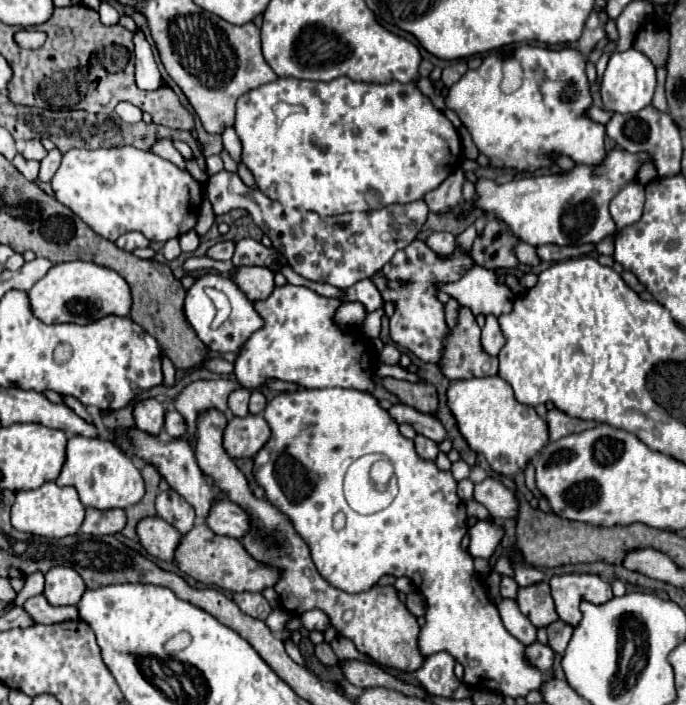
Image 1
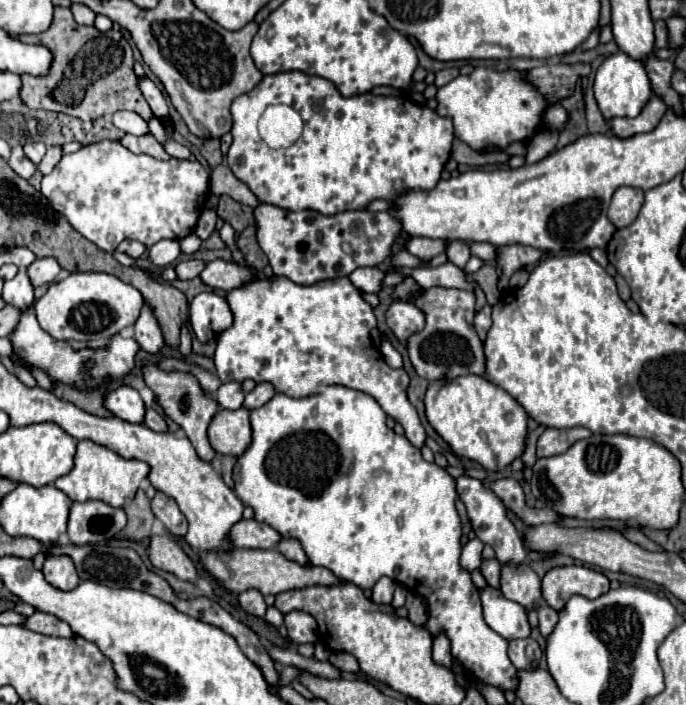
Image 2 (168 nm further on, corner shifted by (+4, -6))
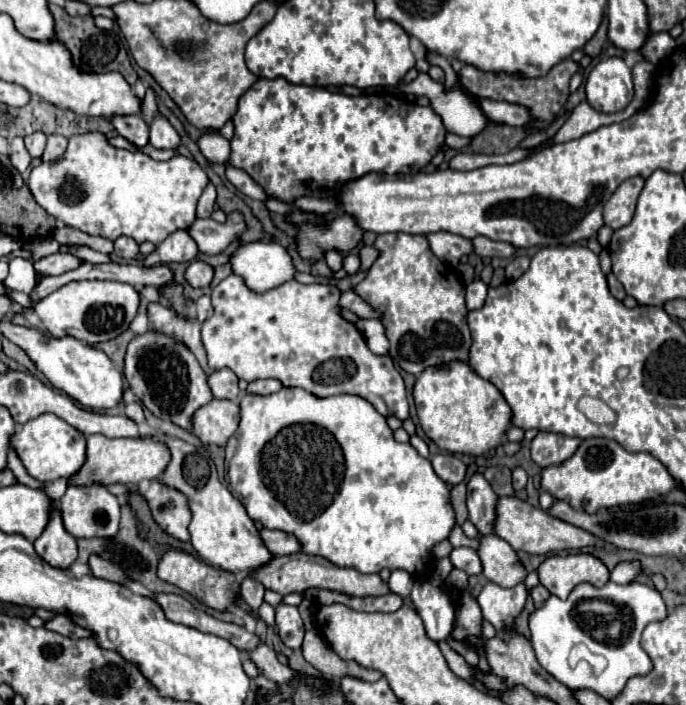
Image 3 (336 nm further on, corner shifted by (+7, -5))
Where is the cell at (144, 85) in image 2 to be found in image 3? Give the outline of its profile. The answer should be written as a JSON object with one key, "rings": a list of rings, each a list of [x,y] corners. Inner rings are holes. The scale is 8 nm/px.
{"rings":[[[157,113],[151,123],[149,145],[153,145],[155,149],[177,149],[181,145],[181,137],[161,113]]]}

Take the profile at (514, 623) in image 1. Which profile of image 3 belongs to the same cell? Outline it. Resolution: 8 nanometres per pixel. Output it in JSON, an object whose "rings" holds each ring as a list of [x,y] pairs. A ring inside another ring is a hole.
{"rings":[[[485,583],[483,591],[477,597],[477,603],[483,611],[483,619],[489,621],[495,629],[505,629],[513,625],[515,617],[521,613],[529,591],[525,583],[517,583],[515,587],[499,587],[495,583]]]}

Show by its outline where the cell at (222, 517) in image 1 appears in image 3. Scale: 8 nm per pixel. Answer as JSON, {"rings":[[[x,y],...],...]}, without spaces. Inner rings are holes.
{"rings":[[[263,529],[261,531],[261,539],[265,541],[267,549],[275,555],[291,555],[301,551],[299,541],[295,539],[295,535],[289,537],[289,533],[285,531],[271,531],[271,529]]]}

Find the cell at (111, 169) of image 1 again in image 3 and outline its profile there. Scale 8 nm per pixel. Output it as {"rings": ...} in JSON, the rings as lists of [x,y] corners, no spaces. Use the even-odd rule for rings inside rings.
{"rings":[[[99,131],[73,135],[69,137],[69,147],[61,159],[53,163],[41,163],[33,167],[27,187],[31,189],[35,201],[57,221],[75,227],[89,235],[99,235],[115,241],[125,235],[135,239],[137,243],[151,241],[161,243],[175,229],[189,229],[193,225],[197,201],[209,183],[205,171],[197,165],[197,161],[187,159],[183,155],[175,155],[169,161],[155,161],[145,153],[131,153],[127,149],[117,149],[107,143],[107,137]]]}

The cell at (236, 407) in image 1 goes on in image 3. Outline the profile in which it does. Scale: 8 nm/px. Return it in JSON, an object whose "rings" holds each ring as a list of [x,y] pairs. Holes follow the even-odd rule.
{"rings":[[[219,369],[209,375],[209,387],[213,391],[213,397],[217,399],[239,399],[239,387],[237,387],[237,375],[231,369]]]}

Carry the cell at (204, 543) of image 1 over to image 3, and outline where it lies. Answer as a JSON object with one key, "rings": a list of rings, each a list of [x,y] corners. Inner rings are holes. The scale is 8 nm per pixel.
{"rings":[[[303,551],[295,553],[295,555],[285,555],[285,557],[275,557],[273,561],[269,561],[267,565],[263,565],[261,569],[257,569],[253,573],[255,579],[259,579],[265,589],[277,591],[279,595],[289,595],[289,593],[301,593],[305,589],[311,587],[323,587],[323,589],[335,589],[347,595],[355,595],[355,597],[379,597],[379,595],[387,595],[391,593],[389,585],[381,579],[379,573],[375,575],[363,575],[359,571],[355,571],[353,567],[335,567],[331,561],[319,557],[319,555],[307,555]]]}

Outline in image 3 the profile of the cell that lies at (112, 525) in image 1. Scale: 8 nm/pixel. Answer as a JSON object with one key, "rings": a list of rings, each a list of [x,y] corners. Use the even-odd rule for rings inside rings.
{"rings":[[[69,485],[67,493],[59,499],[59,507],[63,511],[65,529],[73,537],[113,537],[119,529],[119,501],[115,495],[107,491],[107,487],[93,485]]]}

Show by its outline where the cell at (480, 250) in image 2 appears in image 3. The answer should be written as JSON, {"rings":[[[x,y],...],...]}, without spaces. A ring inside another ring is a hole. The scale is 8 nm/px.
{"rings":[[[431,233],[427,235],[429,247],[431,251],[443,259],[443,263],[447,263],[449,267],[457,267],[457,261],[461,259],[461,255],[469,255],[473,253],[471,241],[463,239],[461,235],[451,235],[451,233]]]}

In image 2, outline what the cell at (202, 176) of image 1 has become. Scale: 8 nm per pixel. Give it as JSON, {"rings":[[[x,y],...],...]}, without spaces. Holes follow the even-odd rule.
{"rings":[[[168,140],[166,144],[164,144],[164,148],[166,148],[166,152],[172,156],[172,158],[182,158],[182,160],[188,160],[192,154],[190,154],[190,150],[186,148],[186,146],[182,146],[182,144],[178,144],[178,142],[174,142],[174,140]]]}

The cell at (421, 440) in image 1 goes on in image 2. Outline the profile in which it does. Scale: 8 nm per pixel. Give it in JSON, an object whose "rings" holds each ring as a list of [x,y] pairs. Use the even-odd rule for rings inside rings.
{"rings":[[[276,276],[274,280],[262,278],[228,292],[226,300],[230,310],[234,312],[234,324],[230,330],[218,336],[214,354],[214,364],[222,382],[244,382],[246,378],[252,378],[254,382],[270,382],[278,392],[292,398],[314,396],[318,392],[324,392],[324,388],[332,384],[346,386],[372,396],[388,416],[404,426],[404,436],[410,440],[412,446],[424,446],[424,426],[420,424],[416,408],[406,398],[410,377],[404,370],[390,368],[380,356],[378,348],[372,344],[370,330],[376,326],[374,310],[348,278],[324,280],[314,286],[298,286],[282,276]]]}

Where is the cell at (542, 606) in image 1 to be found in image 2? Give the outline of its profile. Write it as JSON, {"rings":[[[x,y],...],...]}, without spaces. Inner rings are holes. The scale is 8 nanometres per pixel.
{"rings":[[[504,564],[502,566],[502,578],[500,578],[500,592],[530,612],[532,608],[540,608],[542,602],[542,582],[532,572],[528,564],[514,566],[514,564]]]}

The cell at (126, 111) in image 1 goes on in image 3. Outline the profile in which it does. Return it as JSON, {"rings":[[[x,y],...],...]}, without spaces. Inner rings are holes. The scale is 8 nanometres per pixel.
{"rings":[[[137,115],[113,117],[111,123],[117,129],[117,133],[121,137],[125,137],[127,141],[135,143],[137,147],[147,145],[147,141],[149,141],[149,127],[147,127],[147,123],[141,117],[137,117]]]}

